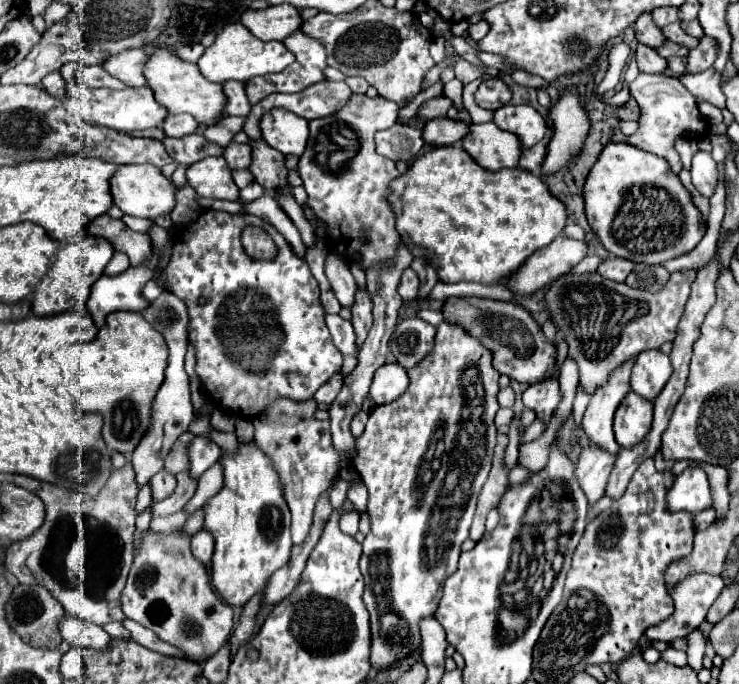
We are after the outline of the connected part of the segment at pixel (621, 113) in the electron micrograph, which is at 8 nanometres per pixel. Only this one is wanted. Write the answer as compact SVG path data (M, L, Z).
M631 98L625 106L617 108L617 116L619 116L619 120L637 120L639 118L639 106L637 106L637 102Z

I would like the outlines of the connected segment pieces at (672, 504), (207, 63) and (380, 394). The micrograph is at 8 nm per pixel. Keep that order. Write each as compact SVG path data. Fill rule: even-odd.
M687 468L675 480L667 492L669 512L689 512L699 514L713 506L707 474L701 468Z
M233 22L233 24L227 24L217 34L215 42L209 48L205 48L197 66L199 66L201 74L211 82L223 82L223 80L247 82L255 76L281 72L291 62L293 62L293 54L283 46L283 42L275 42L275 40L273 42L261 42L241 22Z
M385 364L375 372L369 396L375 404L387 404L399 398L403 390L407 390L407 370L399 364Z

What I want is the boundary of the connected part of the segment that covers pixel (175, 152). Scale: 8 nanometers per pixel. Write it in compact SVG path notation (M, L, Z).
M199 132L187 134L187 138L169 138L169 136L165 136L163 144L167 148L167 154L183 166L189 166L191 162L197 162L199 158L221 156L223 154L221 146L217 146L213 142L207 142Z

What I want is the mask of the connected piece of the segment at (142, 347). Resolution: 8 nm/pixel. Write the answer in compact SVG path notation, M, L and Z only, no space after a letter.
M115 312L107 316L105 328L87 344L67 348L63 372L75 372L77 404L83 412L99 412L105 420L103 440L109 450L129 454L151 424L151 406L165 380L167 344L139 312Z

